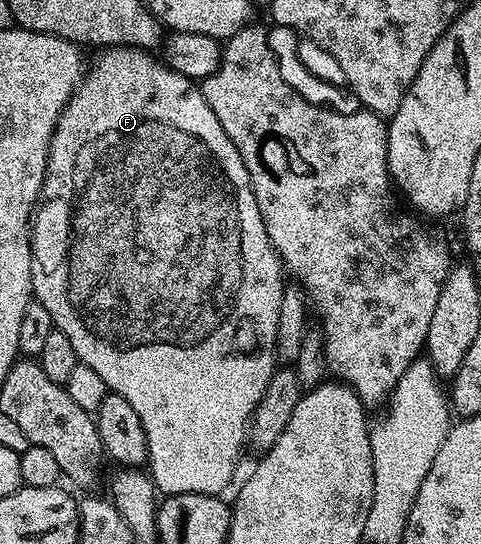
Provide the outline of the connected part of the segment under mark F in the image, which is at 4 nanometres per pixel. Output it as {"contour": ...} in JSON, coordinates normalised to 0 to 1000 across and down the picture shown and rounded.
{"contour":[[[227,86],[206,103],[212,105],[189,125],[185,119],[170,153],[162,156],[162,164],[154,167],[150,180],[133,195],[104,263],[104,289],[96,307],[96,325],[87,336],[87,358],[73,381],[62,423],[62,465],[67,467],[62,526],[67,544],[69,550],[85,555],[91,570],[100,570],[100,577],[108,577],[114,605],[131,610],[139,618],[141,629],[150,629],[150,643],[158,643],[164,664],[191,673],[191,680],[200,680],[200,688],[208,688],[208,695],[216,695],[222,715],[266,732],[274,754],[283,754],[283,761],[291,761],[291,783],[299,783],[299,798],[308,805],[308,873],[318,882],[322,899],[331,906],[358,912],[391,908],[393,904],[451,912],[468,906],[468,897],[476,893],[478,881],[484,879],[486,866],[495,860],[495,844],[503,838],[503,822],[514,822],[516,816],[520,772],[528,767],[532,746],[574,682],[574,649],[570,643],[574,636],[574,588],[582,585],[582,548],[590,528],[586,476],[578,472],[578,463],[557,438],[557,423],[549,423],[549,408],[541,401],[541,386],[532,379],[532,364],[520,340],[520,322],[507,305],[507,290],[499,290],[491,268],[482,268],[482,254],[474,254],[474,246],[466,246],[466,232],[457,232],[457,217],[449,217],[449,210],[441,210],[441,195],[432,195],[418,160],[405,149],[393,147],[383,136],[358,129],[335,108],[322,107],[318,110],[312,105],[318,101],[310,94],[291,88]]]}

